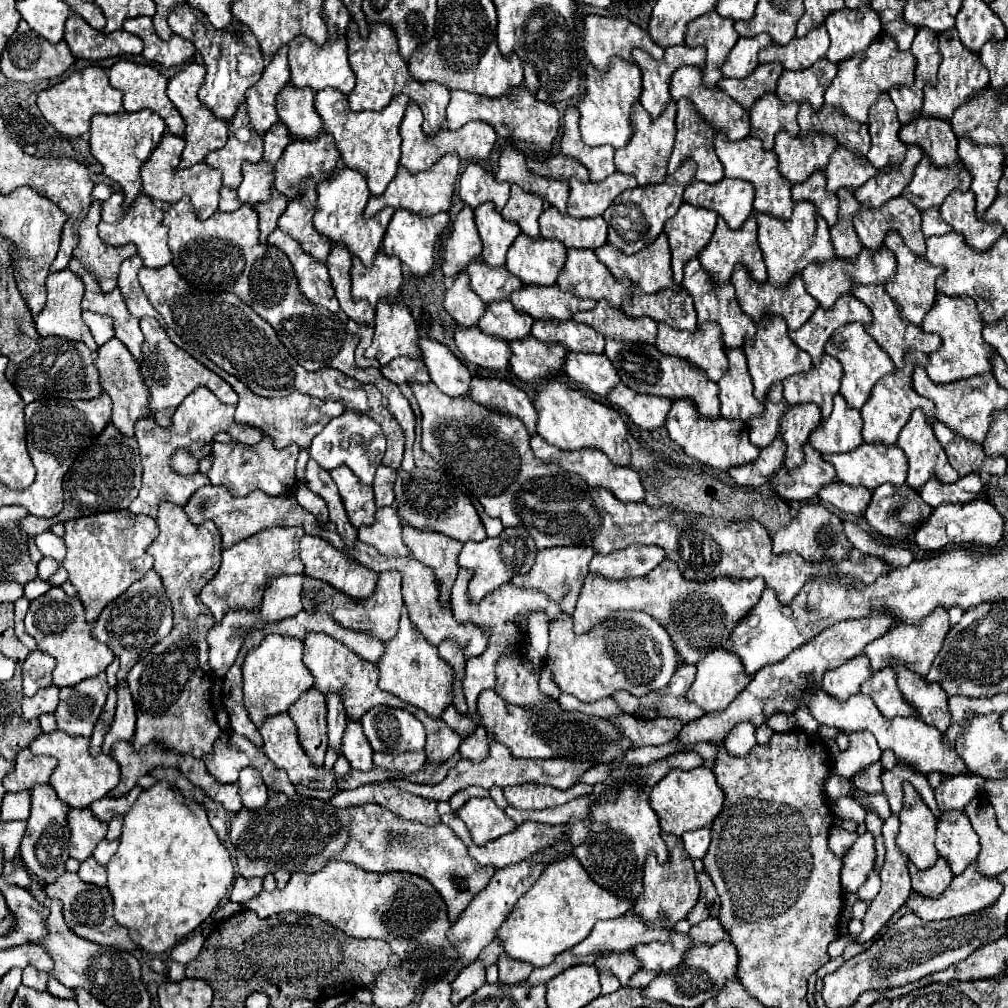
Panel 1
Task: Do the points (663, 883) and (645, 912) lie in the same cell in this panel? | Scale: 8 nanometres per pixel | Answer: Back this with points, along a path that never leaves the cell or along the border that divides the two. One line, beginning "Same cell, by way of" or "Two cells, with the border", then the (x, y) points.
Same cell, by way of (658, 898)

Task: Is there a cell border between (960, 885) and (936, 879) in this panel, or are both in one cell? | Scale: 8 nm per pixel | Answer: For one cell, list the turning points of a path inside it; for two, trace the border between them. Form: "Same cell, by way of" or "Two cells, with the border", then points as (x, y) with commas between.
Two cells, with the border (913, 892), (922, 894), (924, 897), (938, 898), (944, 894), (954, 876)

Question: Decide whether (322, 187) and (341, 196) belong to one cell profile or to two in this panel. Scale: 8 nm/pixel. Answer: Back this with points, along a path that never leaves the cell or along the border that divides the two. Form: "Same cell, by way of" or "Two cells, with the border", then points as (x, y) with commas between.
Same cell, by way of (331, 193)

